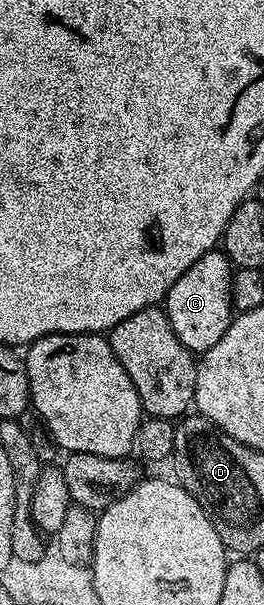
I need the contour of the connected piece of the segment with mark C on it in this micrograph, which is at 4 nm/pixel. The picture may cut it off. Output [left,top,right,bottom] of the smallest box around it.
[163,249,235,352]

